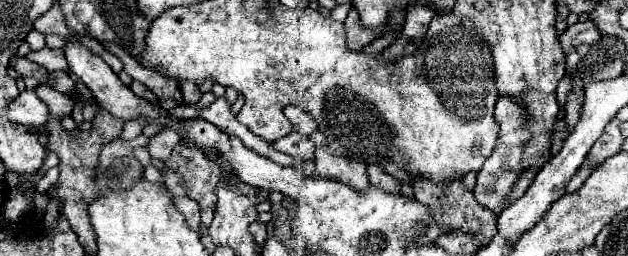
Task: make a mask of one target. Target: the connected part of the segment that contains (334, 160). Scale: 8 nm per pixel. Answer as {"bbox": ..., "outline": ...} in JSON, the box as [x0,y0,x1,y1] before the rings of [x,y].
{"bbox":[315,145,369,189],"outline":[[[327,145],[315,149],[315,173],[323,177],[333,177],[339,181],[349,181],[355,189],[363,189],[369,185],[365,165],[357,159],[349,159],[345,155],[333,155]]]}

